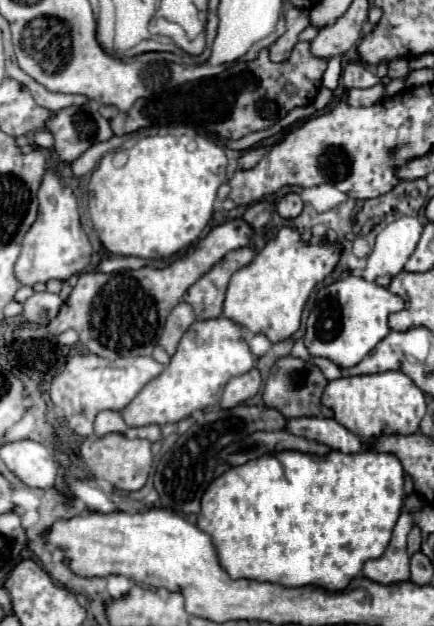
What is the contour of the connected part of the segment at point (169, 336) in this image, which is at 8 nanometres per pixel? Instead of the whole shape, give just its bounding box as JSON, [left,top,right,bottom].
[160,303,196,355]

